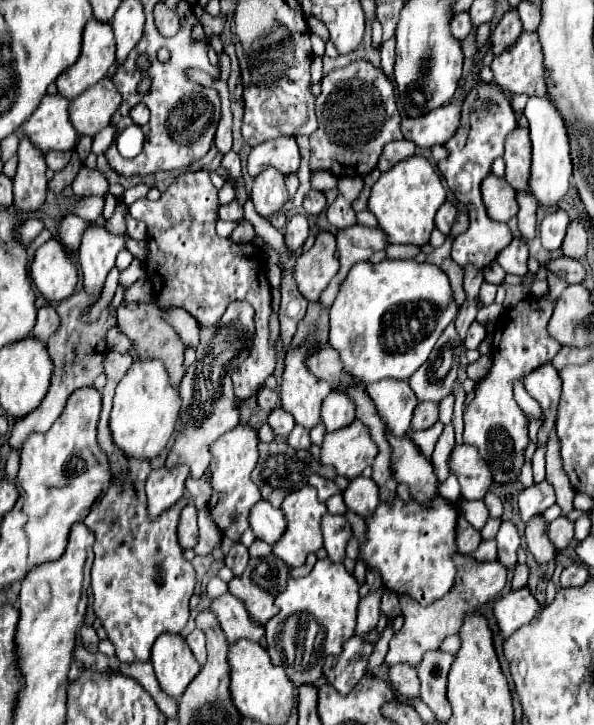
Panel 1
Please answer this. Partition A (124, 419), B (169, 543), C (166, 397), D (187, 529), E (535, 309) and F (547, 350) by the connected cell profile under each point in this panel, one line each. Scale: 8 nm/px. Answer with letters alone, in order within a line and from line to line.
A C
B
D
E F

